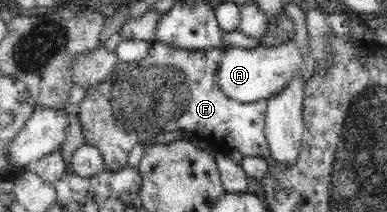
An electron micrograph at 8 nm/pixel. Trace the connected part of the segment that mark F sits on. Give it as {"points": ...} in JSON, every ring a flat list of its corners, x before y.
{"points":[[151,41,151,43,152,47,145,58,142,58,137,63,131,64,131,66,129,64,124,65,123,63,115,65,113,70,110,70,110,73,98,85,87,89,85,98,83,98,83,101,79,104,79,112,77,112,77,116,81,121,81,125,83,125,85,143,99,148,107,172,119,172,119,170,128,167,128,154,136,144,144,139,156,137,159,134,164,134,164,132,174,132,179,130,187,130,189,134,198,135,203,139,209,138,209,141,212,142,213,145,218,145,223,149,235,149,241,153,243,157,255,156,265,159,271,156,269,155,269,143,267,143,267,137,265,137,266,100,255,101,252,103,241,103,231,100,231,98,227,97,225,93,221,92,221,88,217,85,217,70,219,70,219,64,221,64,221,58,223,58,224,54,221,49,189,50,181,47,171,47,169,43,163,43,163,41]]}

